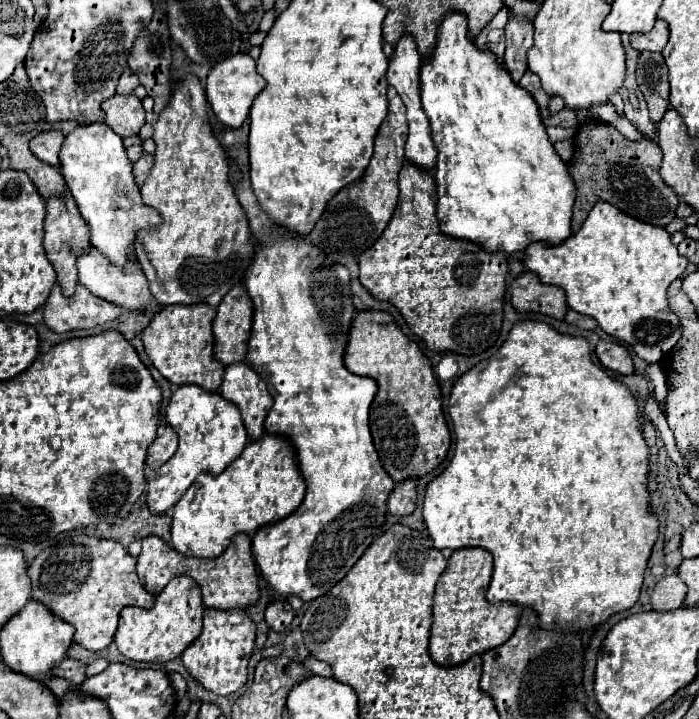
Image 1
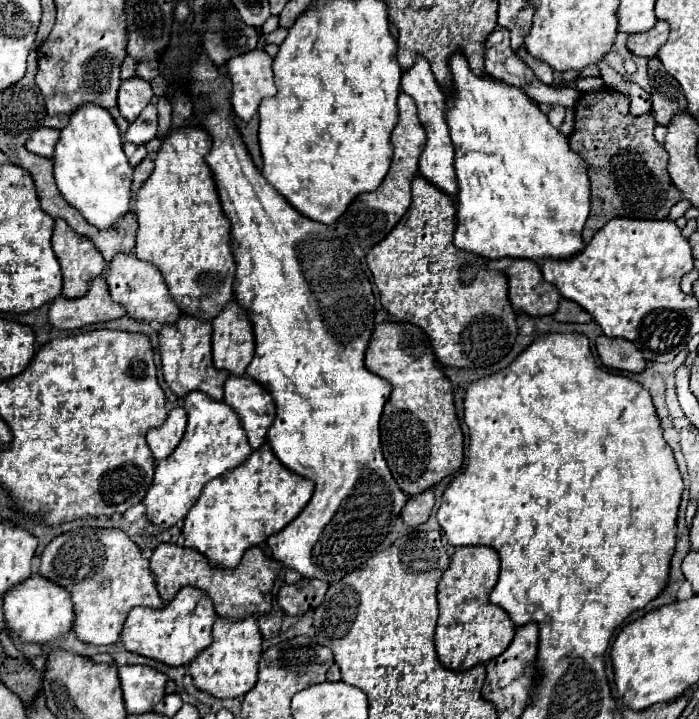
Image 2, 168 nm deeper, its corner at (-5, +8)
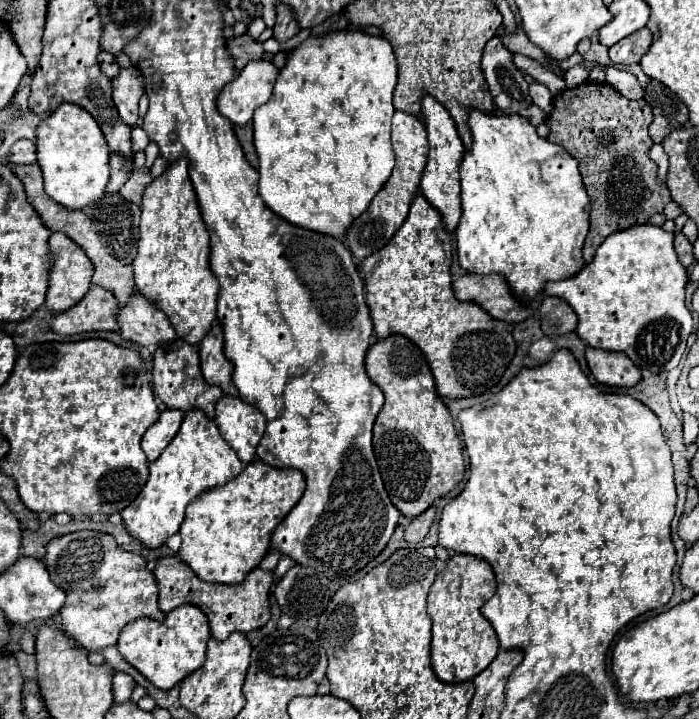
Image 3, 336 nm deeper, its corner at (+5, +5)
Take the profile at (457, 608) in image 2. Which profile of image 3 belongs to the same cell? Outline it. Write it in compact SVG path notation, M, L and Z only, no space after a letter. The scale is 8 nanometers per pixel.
M452 555L446 569L438 573L428 593L428 615L432 617L432 669L440 681L462 683L474 679L498 655L498 637L490 621L480 613L480 607L494 591L496 581L490 563L474 555Z

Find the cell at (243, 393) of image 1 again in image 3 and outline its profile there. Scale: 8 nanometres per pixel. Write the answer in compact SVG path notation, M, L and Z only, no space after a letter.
M222 395L216 403L216 425L220 435L238 453L242 463L250 463L256 455L256 445L264 435L266 417L240 397Z

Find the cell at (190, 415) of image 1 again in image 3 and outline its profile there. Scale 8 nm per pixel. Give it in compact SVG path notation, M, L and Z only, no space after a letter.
M186 411L182 427L174 437L174 443L162 451L162 455L150 463L150 477L142 493L122 511L124 525L146 547L160 547L172 533L176 533L184 521L186 505L202 491L234 479L244 469L244 463L234 455L234 449L222 439L216 423L204 415L204 411Z

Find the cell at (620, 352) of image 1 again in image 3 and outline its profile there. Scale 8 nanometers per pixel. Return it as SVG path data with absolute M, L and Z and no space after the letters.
M588 347L586 359L596 381L612 387L632 387L640 381L640 369L618 351L602 351Z

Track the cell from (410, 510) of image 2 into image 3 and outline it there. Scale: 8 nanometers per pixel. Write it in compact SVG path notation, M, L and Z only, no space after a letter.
M432 505L432 507L428 507L424 513L420 513L418 517L414 517L414 519L404 527L404 539L406 539L408 543L420 543L420 541L426 537L428 529L430 529L430 525L432 525L432 521L434 521L434 517L436 517L436 507Z

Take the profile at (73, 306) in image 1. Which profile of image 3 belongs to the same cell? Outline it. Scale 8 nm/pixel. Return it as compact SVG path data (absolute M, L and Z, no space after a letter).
M92 285L80 303L64 313L54 315L50 331L60 335L74 335L82 331L118 331L116 321L118 301L112 291Z

